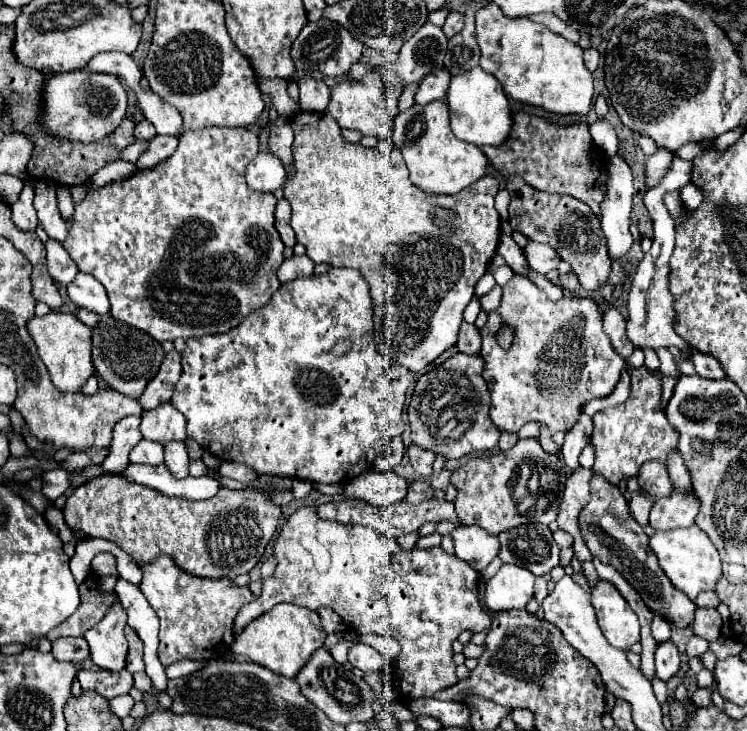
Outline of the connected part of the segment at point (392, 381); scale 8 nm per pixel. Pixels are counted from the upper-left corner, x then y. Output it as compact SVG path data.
M331 268L323 276L311 276L295 282L283 284L271 298L271 302L255 312L251 312L243 322L231 328L225 334L207 334L203 338L189 338L187 348L181 354L183 374L175 386L175 394L171 404L185 414L187 418L187 436L193 436L203 448L207 448L219 460L231 460L249 466L257 474L271 474L271 476L287 476L309 480L315 484L343 484L375 466L375 460L389 448L391 438L401 436L405 430L403 424L403 404L405 392L411 382L411 372L381 356L373 342L373 324L371 324L371 298L369 286L357 270L351 268Z

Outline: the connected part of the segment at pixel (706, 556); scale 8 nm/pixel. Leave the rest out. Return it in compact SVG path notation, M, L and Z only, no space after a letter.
M695 524L691 528L673 528L665 532L655 530L655 534L649 538L649 550L657 556L659 568L665 572L671 584L691 600L703 590L713 590L715 582L723 576L719 552L715 552L715 546L711 546L707 534L703 534L703 530L699 530Z

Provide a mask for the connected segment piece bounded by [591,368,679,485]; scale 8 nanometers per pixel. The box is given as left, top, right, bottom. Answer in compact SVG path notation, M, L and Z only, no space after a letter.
M635 368L629 374L631 374L631 396L623 404L593 416L593 434L591 434L591 444L595 448L593 472L614 485L619 485L624 479L635 477L639 466L647 460L665 462L667 454L677 448L679 438L659 406L661 402L659 378L647 372L647 368Z

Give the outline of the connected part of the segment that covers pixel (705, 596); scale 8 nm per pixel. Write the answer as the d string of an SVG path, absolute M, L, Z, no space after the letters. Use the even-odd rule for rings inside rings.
M703 592L703 594L699 594L695 600L695 606L697 608L705 608L705 606L719 606L719 600L715 598L715 592Z

